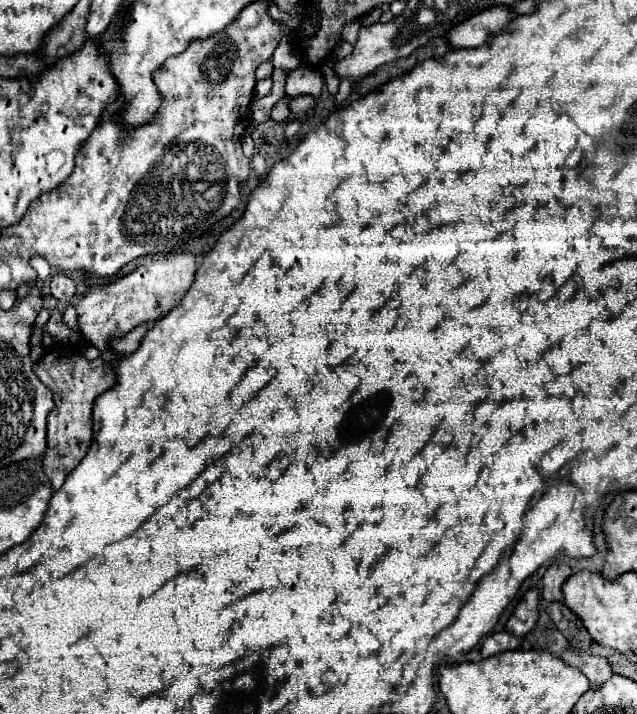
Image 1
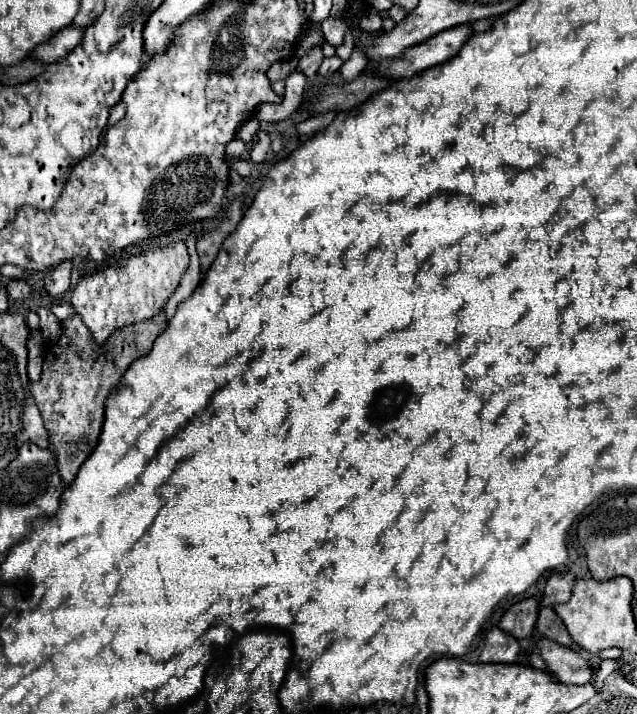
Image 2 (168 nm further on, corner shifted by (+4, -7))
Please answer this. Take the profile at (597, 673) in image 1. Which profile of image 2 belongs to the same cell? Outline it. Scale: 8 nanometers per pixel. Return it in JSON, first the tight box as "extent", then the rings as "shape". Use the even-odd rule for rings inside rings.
{"extent":[536,639,592,685],"shape":[[[538,639],[536,641],[538,653],[550,667],[550,671],[562,681],[562,683],[574,683],[574,685],[584,685],[592,677],[590,665],[572,649],[558,645],[556,641],[550,639]]]}

